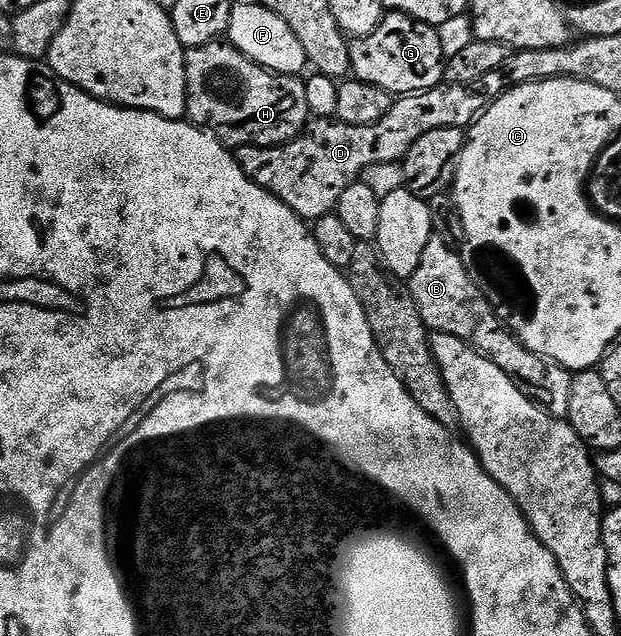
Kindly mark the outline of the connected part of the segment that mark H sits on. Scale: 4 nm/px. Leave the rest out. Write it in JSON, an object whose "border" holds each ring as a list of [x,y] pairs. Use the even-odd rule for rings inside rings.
{"border":[[[227,41],[187,48],[184,53],[184,64],[186,65],[187,122],[215,135],[229,148],[278,147],[282,143],[297,139],[310,122],[303,78],[267,71],[254,61],[250,61],[237,47]]]}

